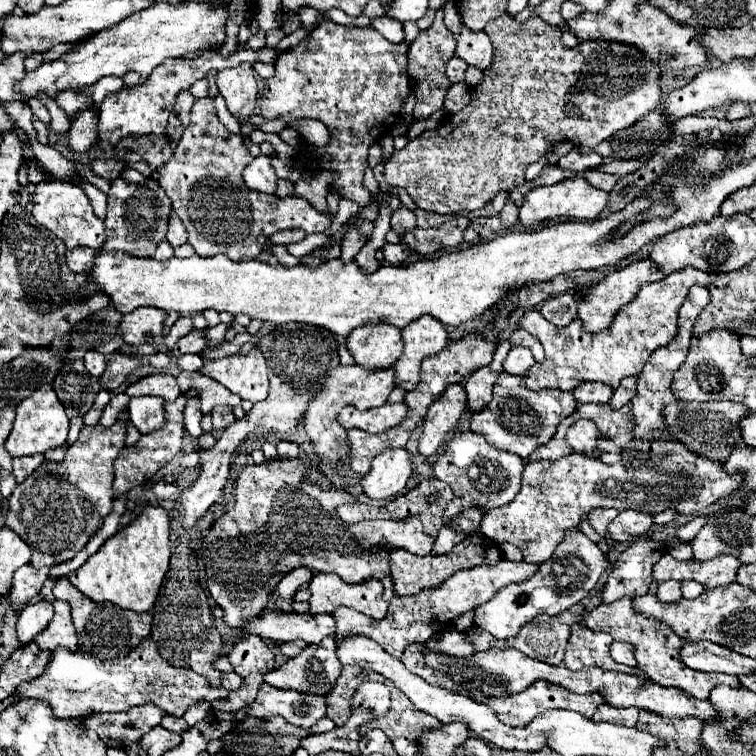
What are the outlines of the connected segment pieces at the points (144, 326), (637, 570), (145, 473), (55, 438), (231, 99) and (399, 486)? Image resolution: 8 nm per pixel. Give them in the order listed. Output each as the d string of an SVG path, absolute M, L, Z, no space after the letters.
M141 308L123 316L123 340L129 344L157 344L163 338L167 312L157 308Z
M641 538L623 550L613 564L605 588L603 604L611 604L623 596L645 596L653 582L653 564L667 552L663 542Z
M189 390L185 394L179 394L179 398L173 402L165 402L163 404L163 408L165 408L163 428L149 432L149 434L143 434L135 446L125 446L121 450L121 454L115 458L115 464L113 464L115 466L115 480L113 480L113 496L115 498L123 496L131 488L137 488L137 486L149 482L159 472L159 468L163 468L177 452L181 452L183 434L185 434L183 410L187 406L187 398L199 398L199 392Z
M41 386L39 390L35 390L29 398L25 398L25 402L21 402L17 406L15 412L17 412L17 416L15 416L13 430L5 442L5 450L13 458L45 454L47 450L59 448L65 444L67 430L69 430L69 418L51 386Z
M243 62L235 68L227 68L217 74L217 86L219 94L225 98L227 110L243 124L255 110L259 86L255 78L253 64Z
M405 448L385 450L373 458L369 474L363 476L363 492L371 500L387 500L391 496L399 496L411 474L411 454Z

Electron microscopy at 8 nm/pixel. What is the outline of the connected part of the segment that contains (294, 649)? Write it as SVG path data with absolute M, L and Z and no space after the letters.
M295 640L295 642L285 642L285 644L281 644L279 646L279 650L287 656L287 658L293 658L293 656L297 656L301 650L305 650L309 644L305 644L305 642L301 642L301 640Z

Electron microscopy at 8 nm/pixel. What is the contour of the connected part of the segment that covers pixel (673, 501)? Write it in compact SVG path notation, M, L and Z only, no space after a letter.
M633 438L629 442L629 450L623 450L621 456L625 458L613 466L603 464L601 460L585 458L583 454L571 454L553 462L547 460L529 462L525 466L521 490L515 496L515 500L501 508L489 510L481 520L483 534L497 544L509 542L517 546L523 552L525 562L543 564L555 552L557 544L563 538L563 532L567 528L577 528L579 520L587 516L591 508L617 508L617 510L631 508L647 514L659 514L665 510L675 510L679 514L701 514L707 506L727 498L729 494L741 488L741 474L729 474L723 462L713 462L705 456L699 456L677 440L665 442L665 438L661 438L661 442L637 442L637 438Z

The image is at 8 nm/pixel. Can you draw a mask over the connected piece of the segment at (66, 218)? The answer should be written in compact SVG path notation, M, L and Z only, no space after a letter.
M51 180L51 182L41 182L35 186L35 196L33 196L33 216L35 220L51 230L57 238L65 242L69 250L87 246L93 250L101 250L105 244L105 224L93 214L93 208L89 204L87 194L65 180Z

